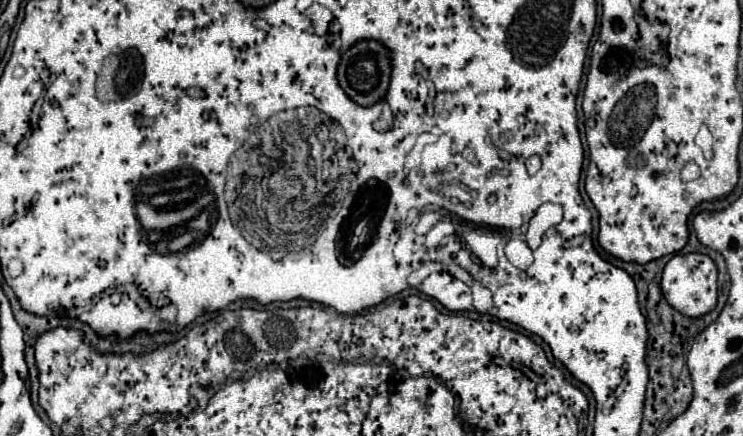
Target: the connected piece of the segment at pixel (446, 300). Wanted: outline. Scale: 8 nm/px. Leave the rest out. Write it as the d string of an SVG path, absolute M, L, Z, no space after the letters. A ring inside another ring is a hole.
M436 273L424 281L424 293L440 301L448 311L472 311L472 295L450 273Z

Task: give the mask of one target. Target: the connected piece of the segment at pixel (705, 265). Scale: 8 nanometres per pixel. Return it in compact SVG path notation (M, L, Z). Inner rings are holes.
M702 253L674 254L662 273L662 293L668 303L678 309L686 317L702 317L708 315L718 301L718 285L716 285L716 265L708 255Z

